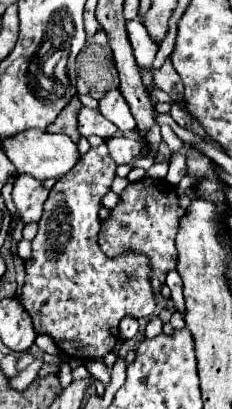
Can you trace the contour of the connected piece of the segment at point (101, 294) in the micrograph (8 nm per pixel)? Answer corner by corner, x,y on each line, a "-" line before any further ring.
100,144
98,148
90,148
88,154
84,154
80,158
80,162
76,164
76,170
72,170
72,174
66,174
64,178
60,178
54,188
50,190
50,196
44,204
44,216
42,220
38,222
38,234
36,238
32,240
32,258
26,260
26,282
24,282
24,288
22,288
22,304
24,308
28,310
28,314
32,316
34,320
34,328
38,334
50,334
56,342
56,346
70,358
102,358
106,356
114,344
118,342
118,322
120,318
124,318
126,314
134,316
134,318
150,318
154,308
156,308
156,296
154,296
154,290
152,290
152,284
150,284
150,258
146,254
140,254
140,252
124,252
120,256
106,256
100,246
98,246
98,232
100,232
100,226
102,226
102,220
98,216
100,208
102,208
102,198
106,192
110,192
110,186
112,186
112,180
116,178
116,162
112,162
112,158
108,158
108,148
106,144

